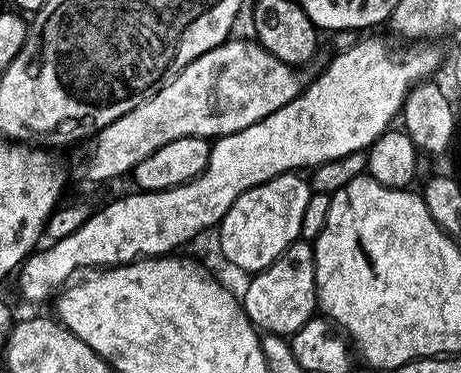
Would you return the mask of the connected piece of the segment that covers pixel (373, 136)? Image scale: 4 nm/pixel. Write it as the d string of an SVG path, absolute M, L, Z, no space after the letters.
M362 36L348 51L337 51L334 59L322 70L314 83L307 85L284 108L276 108L264 120L244 128L240 132L226 134L211 145L208 164L200 176L167 190L143 190L126 194L107 206L95 209L86 223L76 232L58 241L51 241L47 250L39 249L22 263L17 271L18 290L30 302L53 299L75 277L77 270L125 266L139 258L160 258L173 255L185 242L190 242L201 230L217 227L232 204L244 192L264 184L281 174L302 172L328 161L348 156L349 153L369 151L370 145L391 129L390 122L399 117L410 87L429 79L443 64L444 57L434 44L416 44L408 50L393 50L382 38Z

